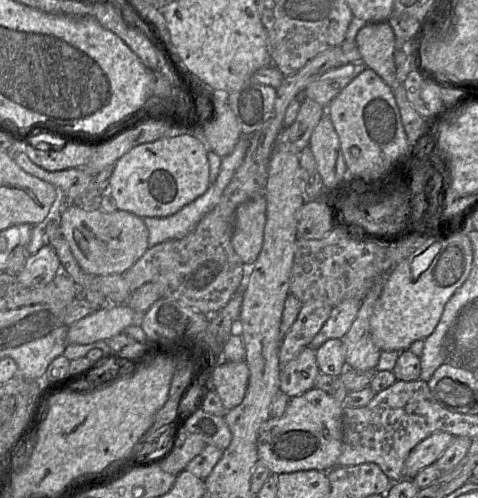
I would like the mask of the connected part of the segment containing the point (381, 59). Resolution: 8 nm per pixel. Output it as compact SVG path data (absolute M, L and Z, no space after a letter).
M387 21L367 23L359 30L355 41L366 67L375 71L391 88L397 87L394 61L397 39L390 24Z

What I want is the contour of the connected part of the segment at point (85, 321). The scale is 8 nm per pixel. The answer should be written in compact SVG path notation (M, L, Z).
M125 303L98 309L69 326L67 343L85 345L108 340L123 333L130 325L140 325L140 317L143 315L138 314Z

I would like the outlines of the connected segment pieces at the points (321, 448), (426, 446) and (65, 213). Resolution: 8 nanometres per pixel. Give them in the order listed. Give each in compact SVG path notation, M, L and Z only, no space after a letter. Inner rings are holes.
M315 387L300 396L290 398L281 417L269 418L259 428L259 463L275 474L304 470L328 472L336 466L342 452L342 414L343 405Z
M436 432L419 442L405 460L403 479L413 479L419 471L434 464L453 439L450 433Z
M67 204L59 215L59 225L78 265L90 275L122 275L148 249L148 229L143 218L127 211L84 210Z

